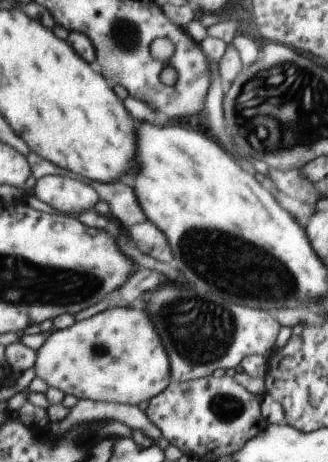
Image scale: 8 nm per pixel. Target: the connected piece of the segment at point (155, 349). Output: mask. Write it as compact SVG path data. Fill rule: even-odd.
M108 308L89 319L76 320L68 328L53 329L43 347L36 352L34 373L50 387L56 387L78 399L139 406L142 401L154 399L170 383L170 355L164 351L160 337L156 335L150 321L144 309Z

